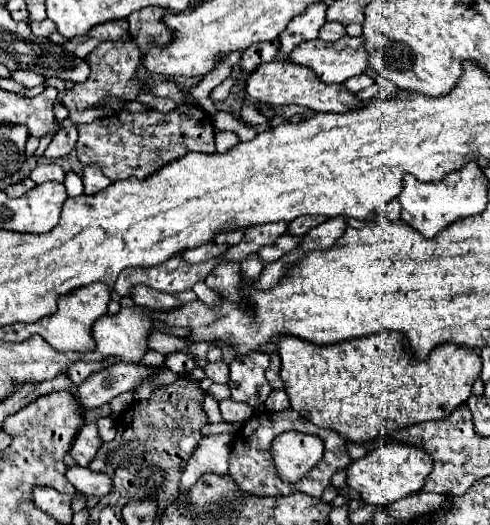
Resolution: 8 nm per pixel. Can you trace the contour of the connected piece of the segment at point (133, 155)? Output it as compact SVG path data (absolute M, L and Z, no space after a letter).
M190 104L176 106L174 112L118 112L108 118L94 120L92 124L78 126L76 154L82 166L96 164L110 180L126 180L136 176L146 180L150 174L162 166L178 160L188 152L216 152L214 148L214 128L210 116Z

